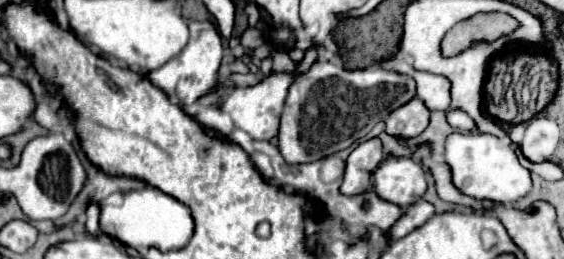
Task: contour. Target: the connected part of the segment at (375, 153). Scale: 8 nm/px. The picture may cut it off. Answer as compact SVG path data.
M379 137L359 143L347 157L345 177L341 183L343 195L361 195L369 189L369 175L383 159L383 145Z

